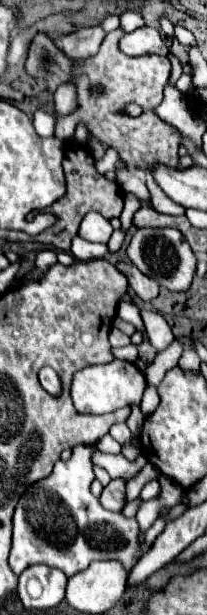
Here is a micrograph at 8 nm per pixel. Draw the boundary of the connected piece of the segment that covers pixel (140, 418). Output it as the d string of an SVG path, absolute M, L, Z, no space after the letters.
M131 405L131 415L127 419L127 427L131 429L131 433L135 437L139 437L141 433L141 427L143 427L143 421L145 421L145 415L141 413L141 407L139 405Z

